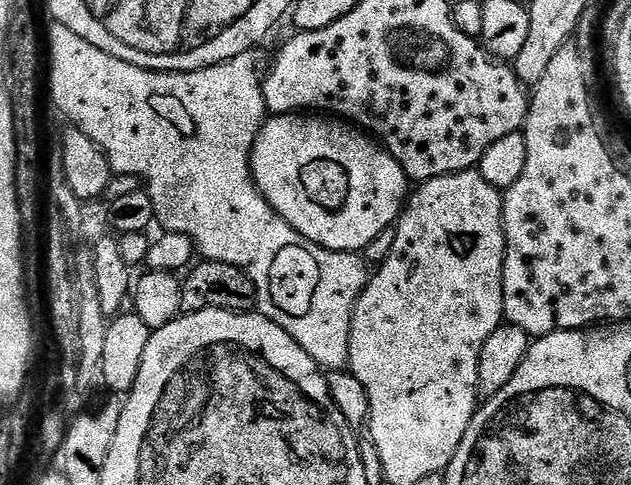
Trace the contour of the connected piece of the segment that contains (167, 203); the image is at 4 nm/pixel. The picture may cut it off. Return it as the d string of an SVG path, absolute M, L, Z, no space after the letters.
M51 23L50 27L50 96L54 99L54 104L67 116L71 121L69 122L73 127L80 129L84 134L88 134L88 138L92 138L92 142L96 142L96 146L105 152L108 162L110 163L111 173L115 177L118 176L139 176L143 180L144 190L152 198L152 206L154 207L154 218L159 229L167 232L175 232L176 234L184 234L190 240L194 241L194 246L197 255L202 260L215 260L216 262L228 262L232 266L237 268L243 268L248 274L248 278L252 278L252 282L256 286L256 294L258 295L257 311L262 315L267 316L272 322L276 322L284 330L288 330L288 334L292 334L292 338L296 338L296 342L306 351L315 362L318 363L319 368L323 370L342 370L350 363L350 323L352 322L352 314L354 313L354 303L360 298L360 294L366 289L368 283L368 264L361 255L353 252L333 252L327 248L322 248L318 244L314 244L310 240L306 240L296 230L292 230L292 226L288 226L288 222L284 222L284 218L280 218L280 214L274 212L274 207L270 205L266 199L260 194L257 184L254 183L254 172L250 168L250 154L254 151L254 143L258 140L258 132L262 128L263 124L268 119L268 113L266 110L266 103L262 97L262 80L260 79L260 72L258 76L258 52L251 50L240 54L236 58L226 61L225 64L217 64L216 66L208 66L207 68L201 68L195 72L147 72L144 68L137 68L132 66L128 62L124 62L120 58L112 58L112 54L104 54L104 50L96 50L96 46L92 46L92 42L84 42L84 38L80 38L80 34L72 34L72 30L68 30L68 26L63 24Z

